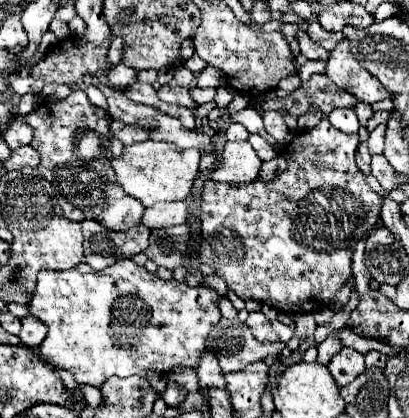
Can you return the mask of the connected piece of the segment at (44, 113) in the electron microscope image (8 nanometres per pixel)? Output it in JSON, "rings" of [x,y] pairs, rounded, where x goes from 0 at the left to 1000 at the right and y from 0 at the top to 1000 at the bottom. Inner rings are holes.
{"rings":[[[183,213],[159,237],[105,232],[61,294],[81,309],[76,352],[100,371],[90,404],[125,438],[159,519],[174,529],[232,524],[271,553],[311,553],[345,533],[355,495],[286,443],[271,400],[271,380],[301,361],[301,342],[267,323],[276,280],[252,256],[232,256],[208,218]]]}

